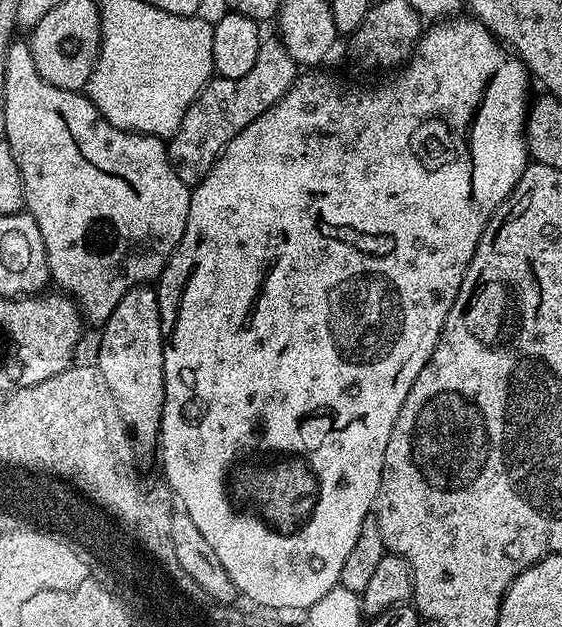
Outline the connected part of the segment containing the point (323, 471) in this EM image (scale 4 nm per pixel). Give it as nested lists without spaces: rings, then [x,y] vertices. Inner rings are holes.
[[[453,16],[447,20],[437,21],[423,31],[420,42],[412,51],[407,63],[399,67],[395,76],[388,76],[384,83],[375,90],[368,86],[365,90],[348,90],[332,74],[316,74],[320,72],[304,72],[299,75],[291,88],[266,112],[262,112],[234,140],[230,140],[228,147],[220,153],[220,159],[210,168],[208,175],[197,186],[191,187],[192,199],[190,212],[186,216],[186,232],[182,232],[182,240],[178,248],[170,256],[166,268],[158,279],[158,293],[160,295],[160,319],[164,333],[164,407],[160,413],[160,462],[164,465],[163,481],[174,491],[175,497],[182,505],[183,513],[198,524],[202,536],[210,548],[214,548],[222,568],[226,568],[226,576],[236,585],[237,591],[244,594],[252,602],[257,602],[260,608],[300,608],[308,611],[330,588],[334,588],[340,581],[342,564],[346,556],[350,556],[350,548],[358,540],[358,532],[362,532],[362,524],[366,516],[373,513],[377,498],[380,497],[380,481],[382,468],[386,460],[386,444],[390,444],[390,432],[394,428],[394,420],[398,420],[398,412],[402,412],[402,404],[406,404],[406,396],[418,380],[418,372],[430,360],[434,348],[440,339],[446,316],[458,296],[458,288],[466,276],[466,268],[478,248],[478,240],[482,232],[488,227],[492,214],[512,195],[512,189],[518,184],[522,172],[530,165],[528,143],[524,140],[524,124],[528,120],[530,93],[528,82],[530,75],[528,67],[522,59],[517,58],[503,42],[498,42],[481,22],[471,16]]]

